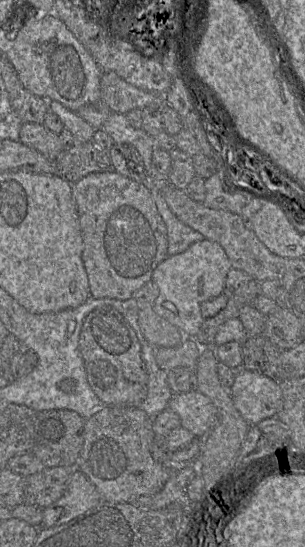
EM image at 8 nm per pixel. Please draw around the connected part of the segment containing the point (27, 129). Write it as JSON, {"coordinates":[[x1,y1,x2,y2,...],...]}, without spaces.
{"coordinates":[[23,123,19,133,20,142,48,160,55,162,64,151,59,134,55,134,43,124]]}

